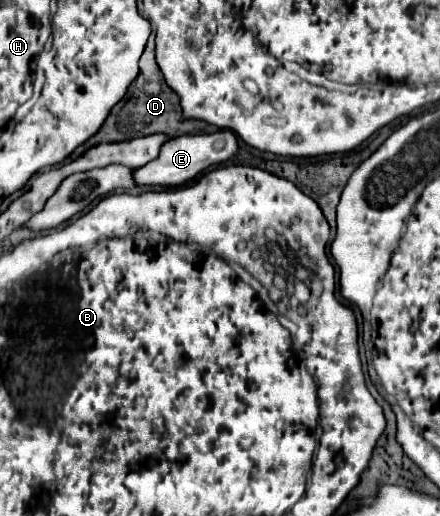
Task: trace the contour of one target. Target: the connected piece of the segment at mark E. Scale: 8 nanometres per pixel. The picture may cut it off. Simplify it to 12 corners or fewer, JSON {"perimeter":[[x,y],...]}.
{"perimeter":[[231,130],[177,136],[135,170],[143,184],[181,186],[231,160]]}

